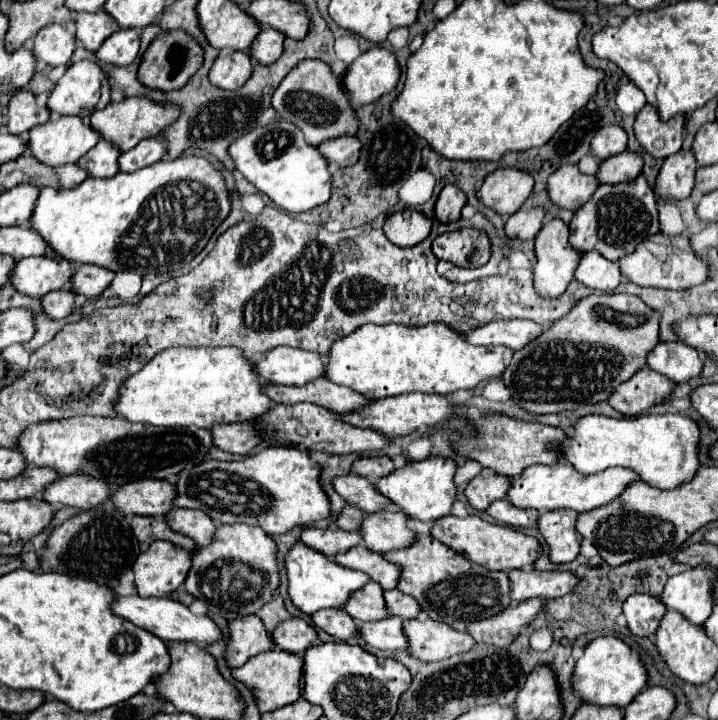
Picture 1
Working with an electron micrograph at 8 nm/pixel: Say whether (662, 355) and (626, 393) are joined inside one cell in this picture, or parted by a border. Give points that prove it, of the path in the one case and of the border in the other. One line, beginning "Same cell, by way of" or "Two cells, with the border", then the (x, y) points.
Two cells, with the border (646, 367), (651, 368), (651, 370), (654, 370), (655, 372), (660, 372), (662, 375), (668, 376), (672, 381), (675, 381), (677, 383)

